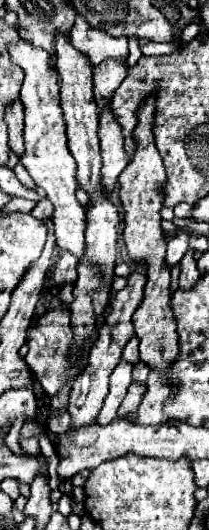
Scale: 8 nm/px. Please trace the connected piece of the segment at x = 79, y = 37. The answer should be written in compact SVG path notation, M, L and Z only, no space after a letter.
M76 16L76 24L70 32L70 42L74 48L84 52L94 66L108 58L116 60L126 60L128 58L128 38L112 38L106 36L104 32L92 30L82 16Z

